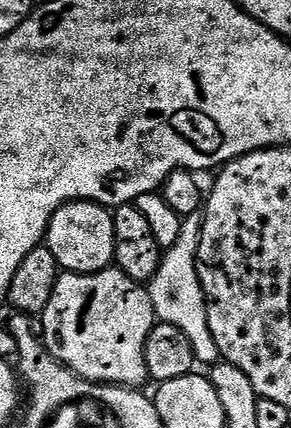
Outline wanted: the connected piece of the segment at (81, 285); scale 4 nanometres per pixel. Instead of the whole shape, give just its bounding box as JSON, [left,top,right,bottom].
[42,266,158,390]

